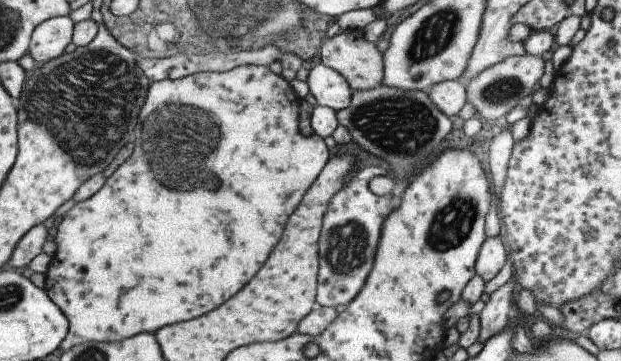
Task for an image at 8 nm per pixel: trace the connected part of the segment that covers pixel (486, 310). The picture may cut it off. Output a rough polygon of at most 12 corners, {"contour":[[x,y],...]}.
{"contour":[[512,281],[478,299],[468,314],[479,317],[478,343],[486,343],[509,322]]}

